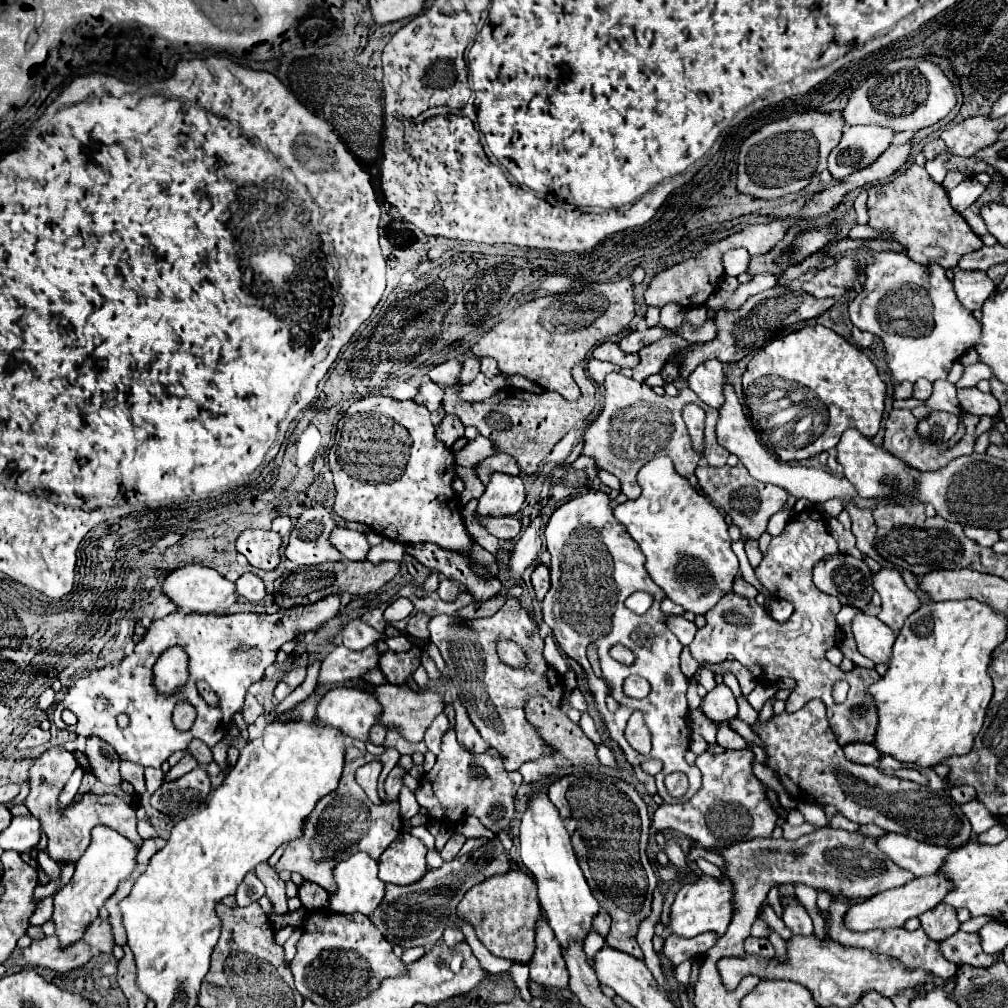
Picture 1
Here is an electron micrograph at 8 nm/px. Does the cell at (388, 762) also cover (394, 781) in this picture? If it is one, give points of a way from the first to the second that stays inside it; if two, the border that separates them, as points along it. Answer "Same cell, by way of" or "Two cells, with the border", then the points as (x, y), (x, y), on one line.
Two cells, with the border (386, 802), (384, 781), (387, 779), (389, 772), (391, 772), (391, 770), (393, 770), (393, 768), (397, 765)

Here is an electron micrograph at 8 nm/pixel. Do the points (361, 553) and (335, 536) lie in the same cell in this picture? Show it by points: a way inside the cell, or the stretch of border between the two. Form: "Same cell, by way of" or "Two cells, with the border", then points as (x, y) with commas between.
Same cell, by way of (355, 545)

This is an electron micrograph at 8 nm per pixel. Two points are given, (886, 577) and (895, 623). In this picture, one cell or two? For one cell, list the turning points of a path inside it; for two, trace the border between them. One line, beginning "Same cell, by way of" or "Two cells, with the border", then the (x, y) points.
Same cell, by way of (890, 620)

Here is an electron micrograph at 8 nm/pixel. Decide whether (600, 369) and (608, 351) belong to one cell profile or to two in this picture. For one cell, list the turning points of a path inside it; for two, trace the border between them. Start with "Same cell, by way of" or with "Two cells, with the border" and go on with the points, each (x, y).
Two cells, with the border (590, 358), (620, 366), (622, 369)

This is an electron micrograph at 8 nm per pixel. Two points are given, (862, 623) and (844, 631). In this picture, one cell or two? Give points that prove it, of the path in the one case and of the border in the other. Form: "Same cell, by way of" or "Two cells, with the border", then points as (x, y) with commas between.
Two cells, with the border (851, 624), (857, 650), (876, 665)

